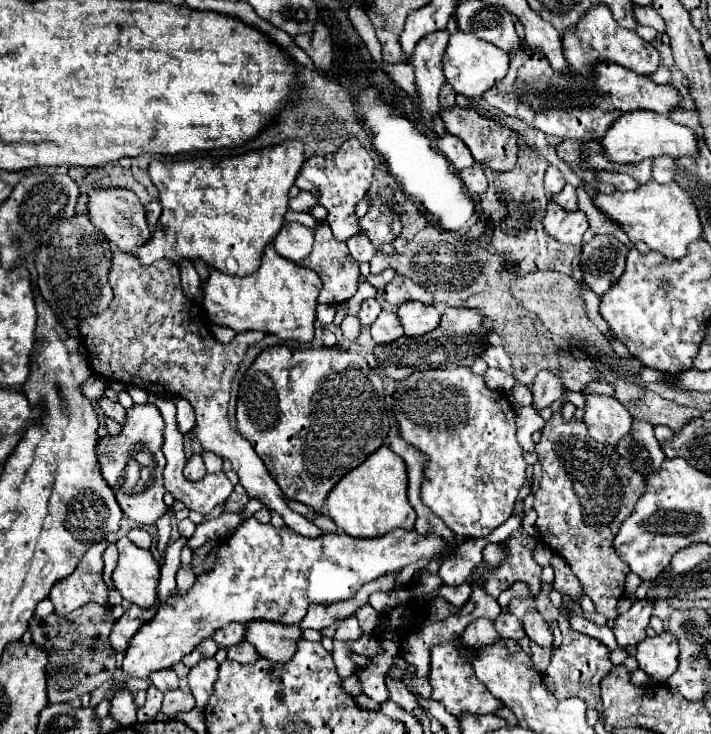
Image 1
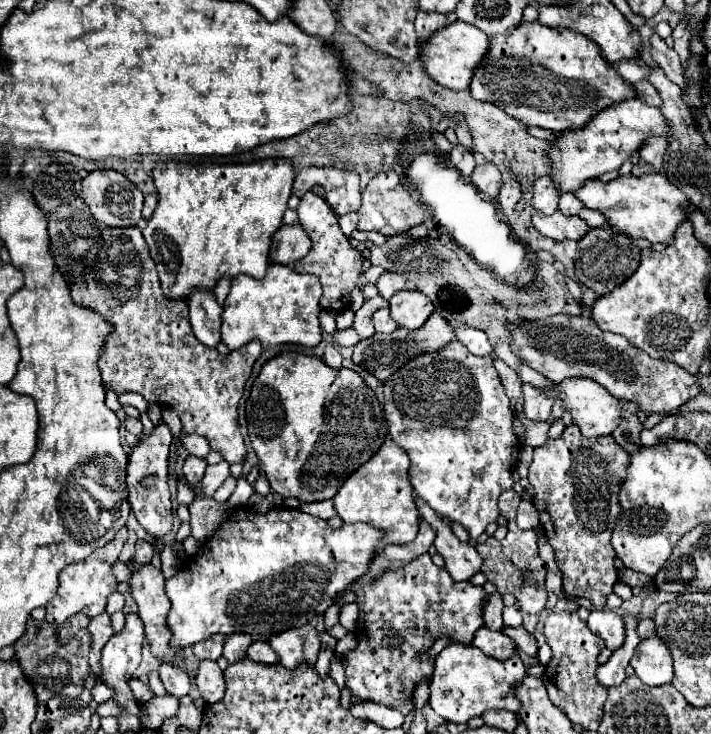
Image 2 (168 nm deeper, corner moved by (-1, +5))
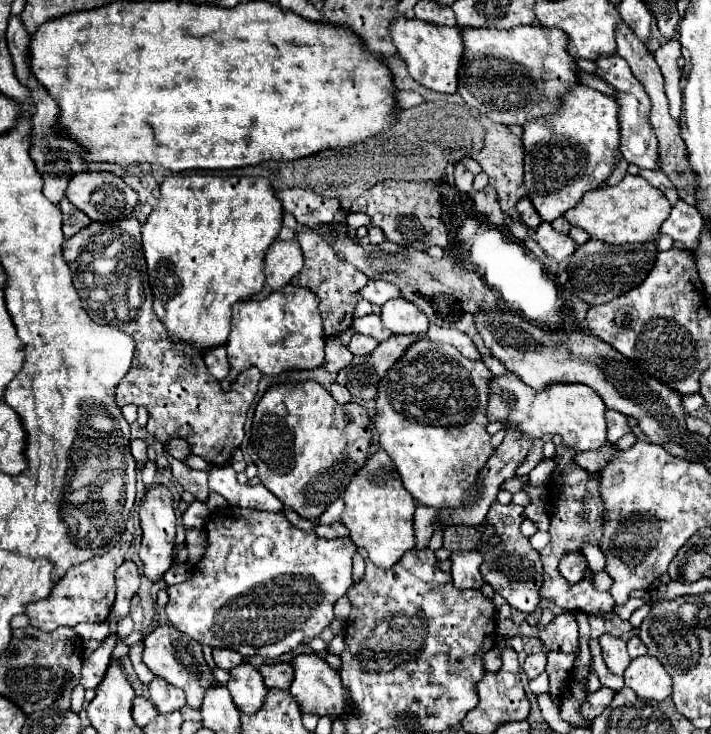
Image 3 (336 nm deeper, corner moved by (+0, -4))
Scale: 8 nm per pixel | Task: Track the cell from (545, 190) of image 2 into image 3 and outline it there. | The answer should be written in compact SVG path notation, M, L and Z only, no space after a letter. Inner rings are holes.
M521 198L521 200L517 202L517 212L519 212L519 216L521 216L521 222L523 222L527 228L533 228L533 230L535 230L535 228L539 226L541 218L537 216L533 204L531 204L527 198Z

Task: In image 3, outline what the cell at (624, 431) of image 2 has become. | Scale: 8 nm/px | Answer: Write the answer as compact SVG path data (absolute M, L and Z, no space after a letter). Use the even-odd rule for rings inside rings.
M607 410L605 412L605 420L607 420L607 440L609 442L617 442L621 436L625 436L629 432L627 418L621 412Z

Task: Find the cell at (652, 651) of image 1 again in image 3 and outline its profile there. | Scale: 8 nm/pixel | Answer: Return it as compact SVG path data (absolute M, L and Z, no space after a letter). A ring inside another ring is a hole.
M639 656L631 660L625 670L625 686L629 686L637 696L665 700L671 696L671 678L653 656Z

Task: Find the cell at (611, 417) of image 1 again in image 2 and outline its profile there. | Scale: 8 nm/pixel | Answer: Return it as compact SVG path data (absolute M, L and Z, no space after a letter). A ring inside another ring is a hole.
M566 379L560 385L556 385L556 391L548 391L550 397L562 397L564 409L572 413L574 423L580 427L580 431L586 437L600 437L600 435L610 435L618 423L620 423L620 401L610 395L604 387L598 387L598 383L590 379Z

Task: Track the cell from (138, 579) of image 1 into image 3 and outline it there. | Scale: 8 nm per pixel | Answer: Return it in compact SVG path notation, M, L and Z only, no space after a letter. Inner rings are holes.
M159 626L143 642L145 642L143 662L147 664L147 668L155 676L181 688L187 694L187 706L191 706L193 710L199 710L205 690L209 690L211 686L219 686L219 682L213 676L213 670L207 666L207 662L203 658L201 644L197 644L195 640L191 640L183 632L177 632L173 626Z

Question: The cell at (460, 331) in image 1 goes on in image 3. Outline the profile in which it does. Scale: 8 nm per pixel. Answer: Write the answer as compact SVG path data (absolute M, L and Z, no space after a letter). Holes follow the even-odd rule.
M391 336L381 342L369 356L355 356L347 368L337 374L337 384L347 386L351 396L371 400L377 394L377 382L387 370L405 354L405 348L415 342L417 336Z

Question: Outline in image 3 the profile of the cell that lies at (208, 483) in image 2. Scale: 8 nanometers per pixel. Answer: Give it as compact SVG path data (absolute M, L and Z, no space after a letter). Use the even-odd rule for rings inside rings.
M229 464L213 466L209 470L209 490L221 494L233 506L267 512L279 512L283 508L279 498L275 498L263 484L239 484L235 470Z

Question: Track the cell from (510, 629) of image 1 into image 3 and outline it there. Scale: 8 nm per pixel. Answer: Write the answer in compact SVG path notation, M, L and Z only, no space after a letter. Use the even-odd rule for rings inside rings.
M543 652L527 656L527 658L525 658L525 664L523 664L523 670L525 670L527 678L533 680L535 676L539 676L539 674L541 674L541 666L545 666L545 662L547 662L547 660L545 660L545 654L543 654Z

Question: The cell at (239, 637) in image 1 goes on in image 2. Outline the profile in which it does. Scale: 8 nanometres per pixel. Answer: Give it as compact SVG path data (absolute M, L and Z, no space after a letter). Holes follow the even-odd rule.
M228 635L224 639L224 657L228 659L228 663L246 657L246 649L250 643L252 643L250 635Z

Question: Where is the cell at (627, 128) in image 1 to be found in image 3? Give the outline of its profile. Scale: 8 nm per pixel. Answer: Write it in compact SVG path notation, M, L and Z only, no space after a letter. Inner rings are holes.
M571 84L565 94L561 94L561 106L541 120L531 120L523 126L523 148L525 148L525 176L523 186L527 198L533 202L537 214L543 222L553 222L573 208L581 196L593 188L605 184L611 176L613 166L619 164L619 124L617 124L617 102L611 96L605 96L597 90L587 88L585 84Z

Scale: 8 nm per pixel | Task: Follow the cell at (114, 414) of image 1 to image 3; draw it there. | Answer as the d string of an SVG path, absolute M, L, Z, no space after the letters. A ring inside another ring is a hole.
M133 440L131 442L131 452L133 452L133 458L137 462L147 462L147 444L143 440Z

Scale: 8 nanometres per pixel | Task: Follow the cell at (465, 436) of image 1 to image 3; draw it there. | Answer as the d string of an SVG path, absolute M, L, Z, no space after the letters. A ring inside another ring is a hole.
M421 336L379 382L379 392L375 398L375 428L379 432L379 444L393 458L405 488L419 504L443 510L475 502L477 492L473 492L473 484L479 470L493 454L489 444L491 436L485 432L485 426L489 424L485 418L485 408L487 384L491 376L493 374L481 360L467 360L461 356L461 352L457 352L457 348L437 344Z

